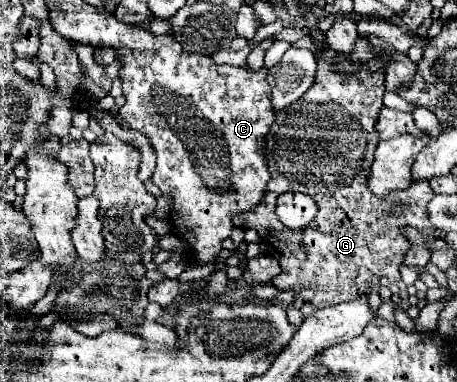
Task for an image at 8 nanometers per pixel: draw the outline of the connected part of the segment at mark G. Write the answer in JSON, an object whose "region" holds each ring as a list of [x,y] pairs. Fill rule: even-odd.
{"region":[[[366,38],[356,40],[354,52],[340,54],[330,48],[330,56],[346,56],[350,64],[362,64],[362,68],[354,76],[346,76],[346,72],[332,70],[334,60],[318,60],[310,90],[290,104],[290,108],[276,112],[274,126],[266,136],[266,158],[272,180],[260,206],[238,213],[232,219],[235,227],[256,230],[262,242],[282,254],[282,274],[276,276],[272,284],[278,290],[302,296],[304,304],[312,304],[316,310],[354,300],[358,296],[356,276],[360,268],[368,268],[376,276],[400,276],[400,262],[410,250],[410,240],[402,234],[404,226],[414,226],[428,236],[434,232],[426,210],[434,198],[434,190],[428,182],[412,184],[384,198],[374,196],[366,184],[372,154],[380,140],[374,126],[384,106],[382,76],[386,76],[384,68],[390,56],[386,56],[386,52],[374,52],[374,48],[366,44]],[[282,192],[304,192],[318,202],[314,228],[290,230],[274,220],[278,217],[274,204]],[[394,200],[406,204],[402,216],[390,216],[390,204],[394,204]]]}

